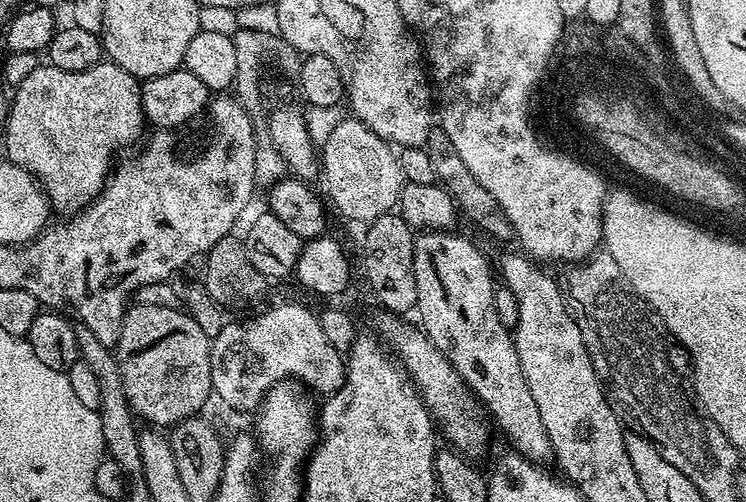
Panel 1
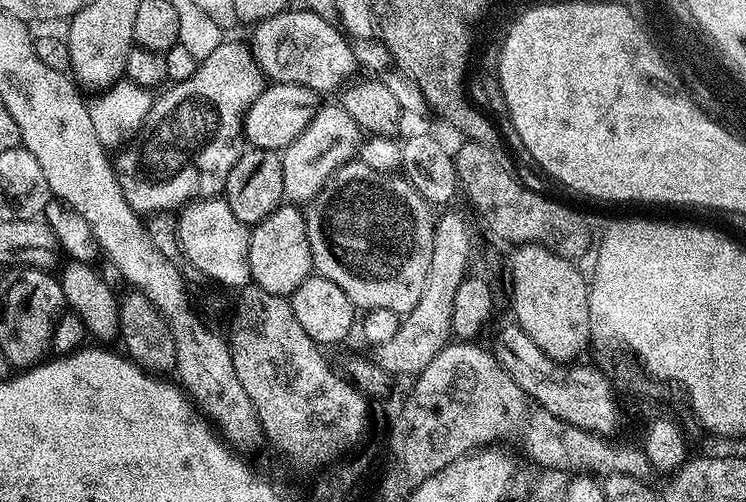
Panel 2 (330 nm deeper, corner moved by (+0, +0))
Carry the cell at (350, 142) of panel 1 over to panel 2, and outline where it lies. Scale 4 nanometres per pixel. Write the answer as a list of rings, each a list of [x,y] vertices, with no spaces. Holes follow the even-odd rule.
[[[339,103],[328,104],[316,109],[314,118],[294,142],[290,142],[288,148],[282,152],[282,186],[284,187],[285,201],[291,202],[297,206],[310,202],[320,191],[324,189],[325,182],[337,172],[343,164],[350,164],[357,159],[362,143],[362,131],[356,124],[354,118],[347,113]]]

